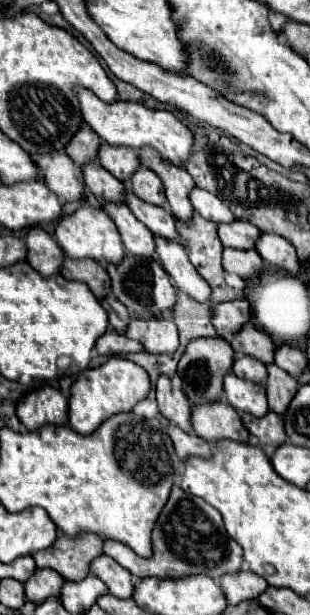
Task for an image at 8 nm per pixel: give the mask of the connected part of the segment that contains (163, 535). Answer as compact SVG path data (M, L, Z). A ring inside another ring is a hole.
M173 486L169 502L165 504L155 524L151 560L137 556L135 552L131 552L131 548L123 544L115 544L113 540L105 540L103 552L113 560L117 560L123 568L127 568L135 578L159 576L167 580L177 580L193 574L205 574L213 580L219 580L225 574L241 572L245 564L243 550L227 534L219 512L213 506L209 506L203 498L183 492L179 486Z

